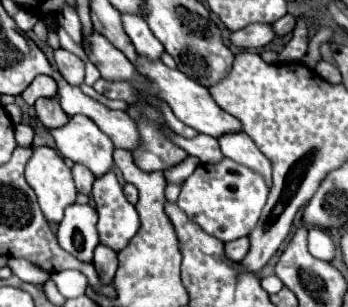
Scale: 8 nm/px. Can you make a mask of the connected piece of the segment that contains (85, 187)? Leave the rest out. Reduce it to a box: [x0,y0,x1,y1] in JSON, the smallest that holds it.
[72,164,94,194]

